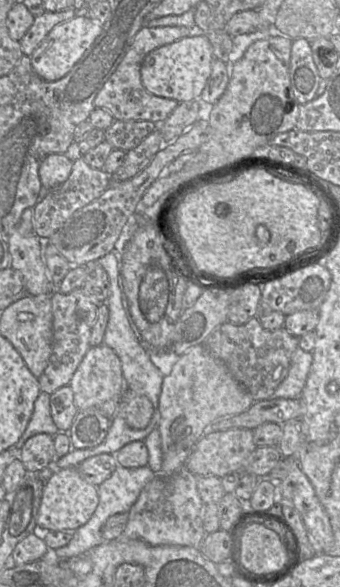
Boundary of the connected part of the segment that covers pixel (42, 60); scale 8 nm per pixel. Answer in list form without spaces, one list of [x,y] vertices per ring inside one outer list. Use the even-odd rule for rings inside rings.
[[[75,16],[56,25],[31,54],[33,70],[46,81],[52,82],[61,79],[94,43],[102,32],[102,25],[103,23],[100,21],[88,16]]]

